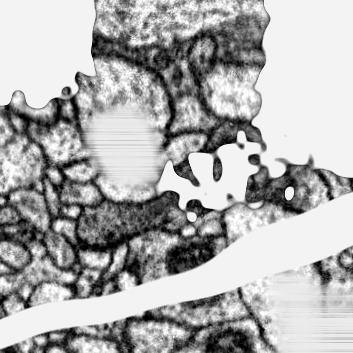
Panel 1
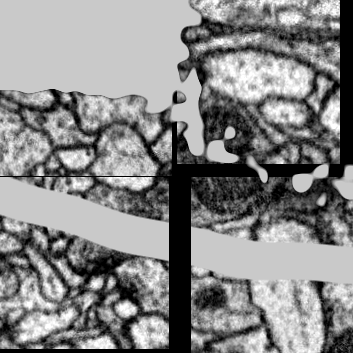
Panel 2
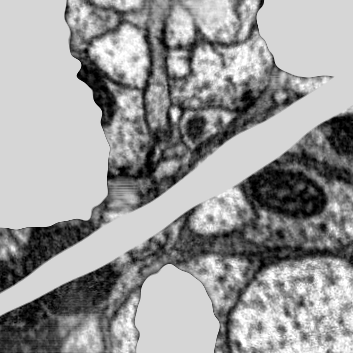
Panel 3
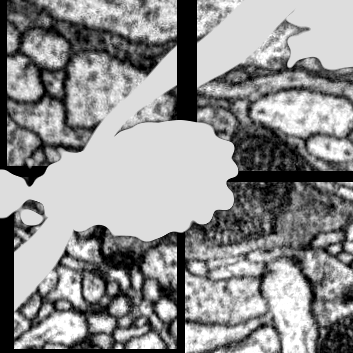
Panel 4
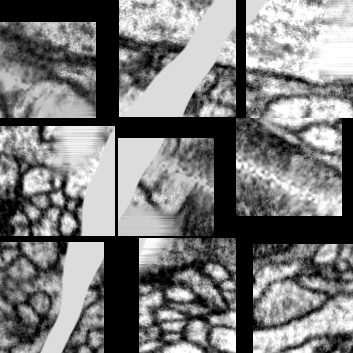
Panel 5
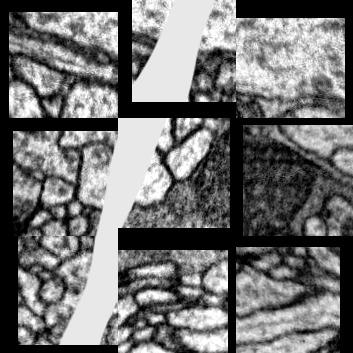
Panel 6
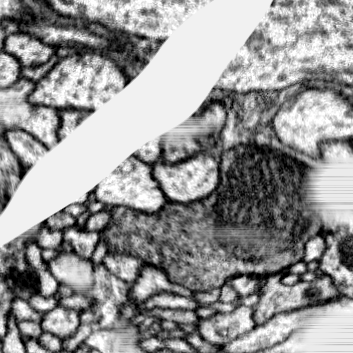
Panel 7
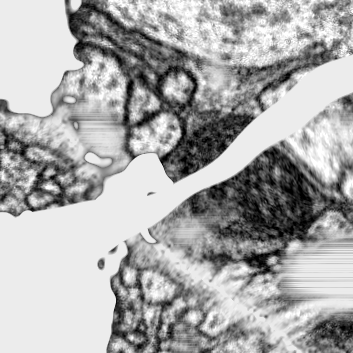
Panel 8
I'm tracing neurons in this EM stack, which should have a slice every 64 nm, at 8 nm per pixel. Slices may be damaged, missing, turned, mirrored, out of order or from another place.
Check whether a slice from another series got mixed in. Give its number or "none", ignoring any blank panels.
3

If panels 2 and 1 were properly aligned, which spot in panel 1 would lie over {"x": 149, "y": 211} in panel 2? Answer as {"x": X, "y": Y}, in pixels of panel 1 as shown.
{"x": 150, "y": 220}

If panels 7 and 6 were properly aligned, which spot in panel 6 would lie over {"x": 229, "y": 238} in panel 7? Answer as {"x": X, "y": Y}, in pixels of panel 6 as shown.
{"x": 210, "y": 202}

